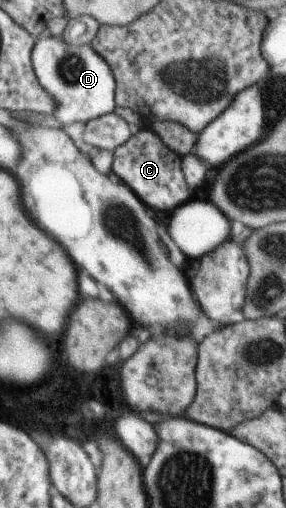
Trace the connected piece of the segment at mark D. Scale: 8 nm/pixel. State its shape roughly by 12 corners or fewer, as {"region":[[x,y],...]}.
{"region":[[41,35],[40,84],[61,125],[114,113],[118,79],[93,45]]}

